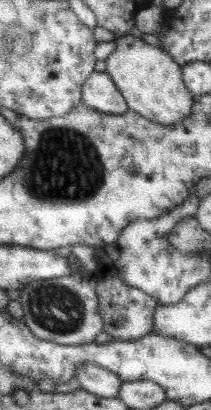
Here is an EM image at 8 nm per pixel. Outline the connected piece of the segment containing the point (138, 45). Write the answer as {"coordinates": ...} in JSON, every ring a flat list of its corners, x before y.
{"coordinates":[[133,34,116,36,114,50,106,59,106,72,111,76,127,102,128,109,158,123,175,125,193,113,194,96,185,87,182,65,163,48,146,43]]}

